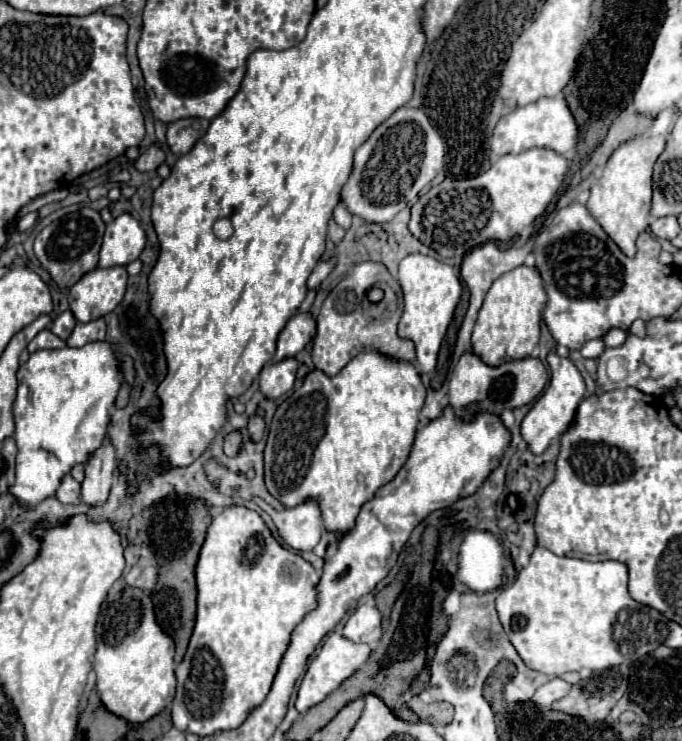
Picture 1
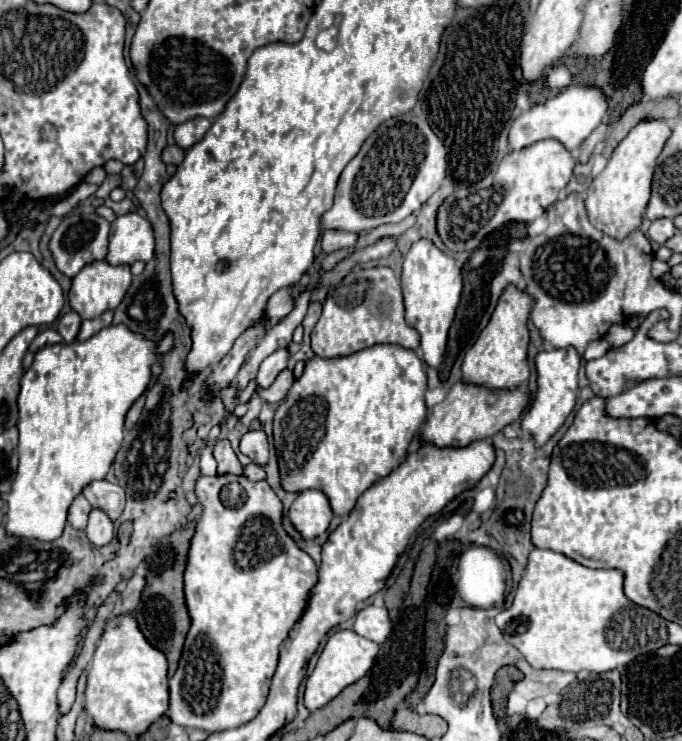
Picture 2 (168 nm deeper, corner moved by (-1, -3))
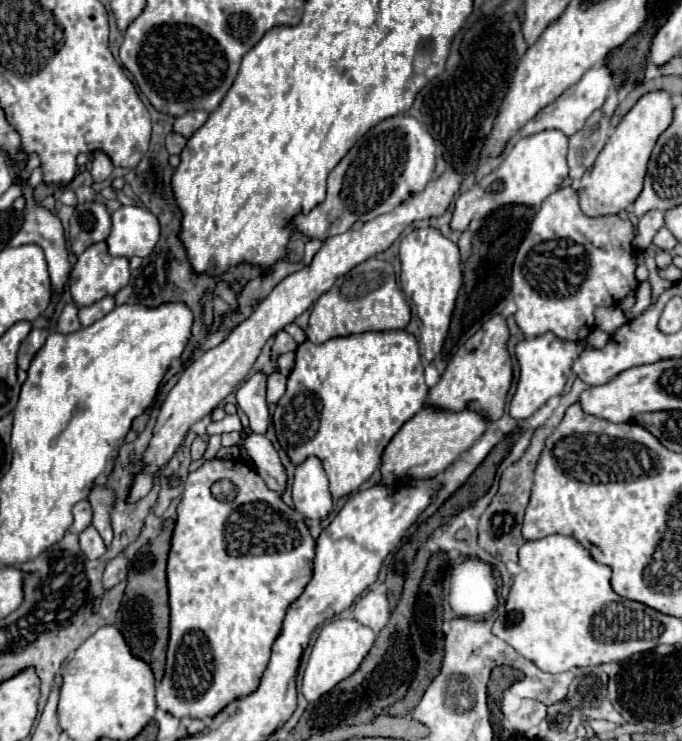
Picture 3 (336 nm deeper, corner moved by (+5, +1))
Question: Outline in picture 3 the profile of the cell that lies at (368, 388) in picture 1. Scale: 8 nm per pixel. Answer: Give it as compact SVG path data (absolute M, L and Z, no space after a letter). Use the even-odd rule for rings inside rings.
M407 330L361 332L337 336L323 344L305 340L297 348L295 368L287 378L287 392L277 402L273 414L277 440L295 466L307 456L317 456L325 466L333 498L341 498L355 492L379 468L383 448L397 430L423 408L427 392L419 344Z

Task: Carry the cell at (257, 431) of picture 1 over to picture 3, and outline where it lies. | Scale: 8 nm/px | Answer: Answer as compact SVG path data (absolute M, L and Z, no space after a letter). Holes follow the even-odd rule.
M249 434L249 438L243 442L243 446L245 446L247 456L255 464L257 474L265 480L267 488L283 494L287 488L287 472L285 472L273 444L261 434Z

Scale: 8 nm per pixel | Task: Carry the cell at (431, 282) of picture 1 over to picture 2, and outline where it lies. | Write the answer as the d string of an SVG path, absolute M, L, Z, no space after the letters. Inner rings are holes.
M419 240L411 246L401 274L401 288L405 298L405 320L420 336L420 348L427 366L438 368L442 363L447 344L447 332L455 318L455 310L461 298L463 280L461 268L455 260L435 248L429 240Z

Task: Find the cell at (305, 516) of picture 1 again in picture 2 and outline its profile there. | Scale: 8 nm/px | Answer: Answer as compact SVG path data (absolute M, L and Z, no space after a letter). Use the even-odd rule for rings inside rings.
M317 490L301 492L289 508L289 520L305 540L315 540L317 536L325 534L331 518L333 512L327 496Z

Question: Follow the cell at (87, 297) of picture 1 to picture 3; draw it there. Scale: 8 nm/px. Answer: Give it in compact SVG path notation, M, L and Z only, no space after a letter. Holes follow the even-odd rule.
M105 242L91 244L75 262L71 270L71 280L69 280L69 292L75 300L77 306L89 306L105 296L117 294L125 284L129 282L129 260L127 258L115 258L107 252Z

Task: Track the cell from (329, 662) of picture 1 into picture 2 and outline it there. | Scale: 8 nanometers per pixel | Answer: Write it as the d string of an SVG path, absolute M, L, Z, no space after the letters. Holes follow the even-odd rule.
M337 630L335 634L331 634L331 638L327 640L327 644L325 644L325 648L317 660L313 674L307 678L307 684L305 684L305 706L307 706L307 710L309 712L319 710L329 700L333 700L343 688L361 680L369 672L377 652L379 652L379 646L375 642L355 634L353 630Z

